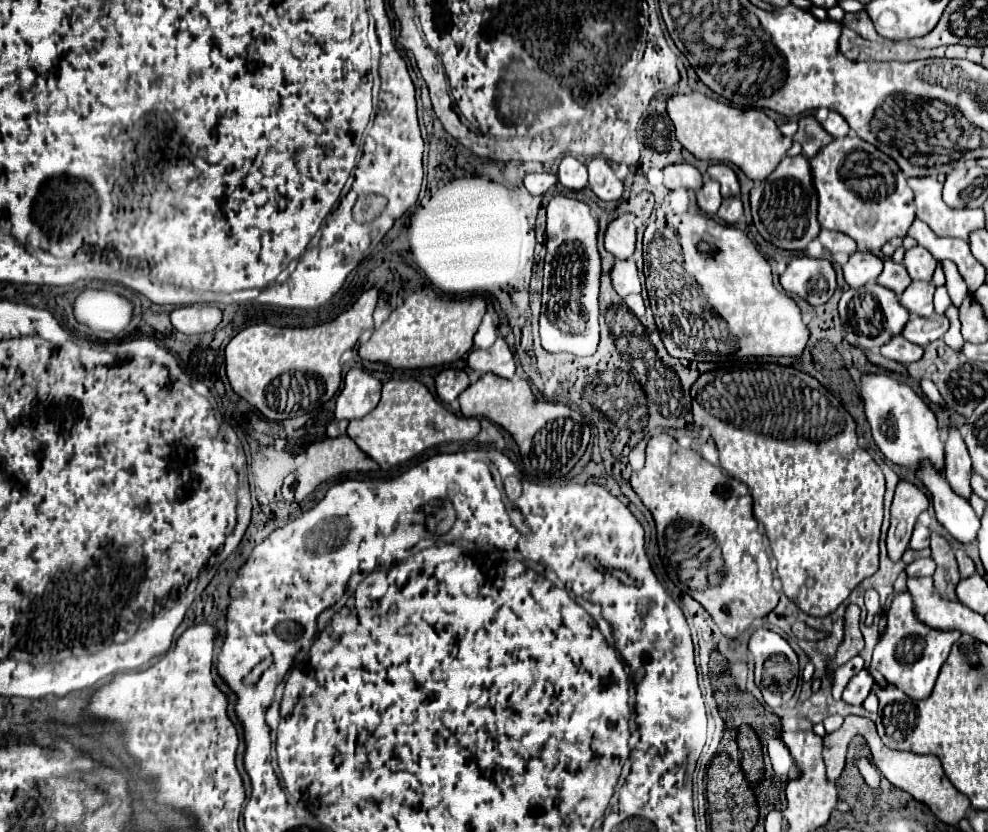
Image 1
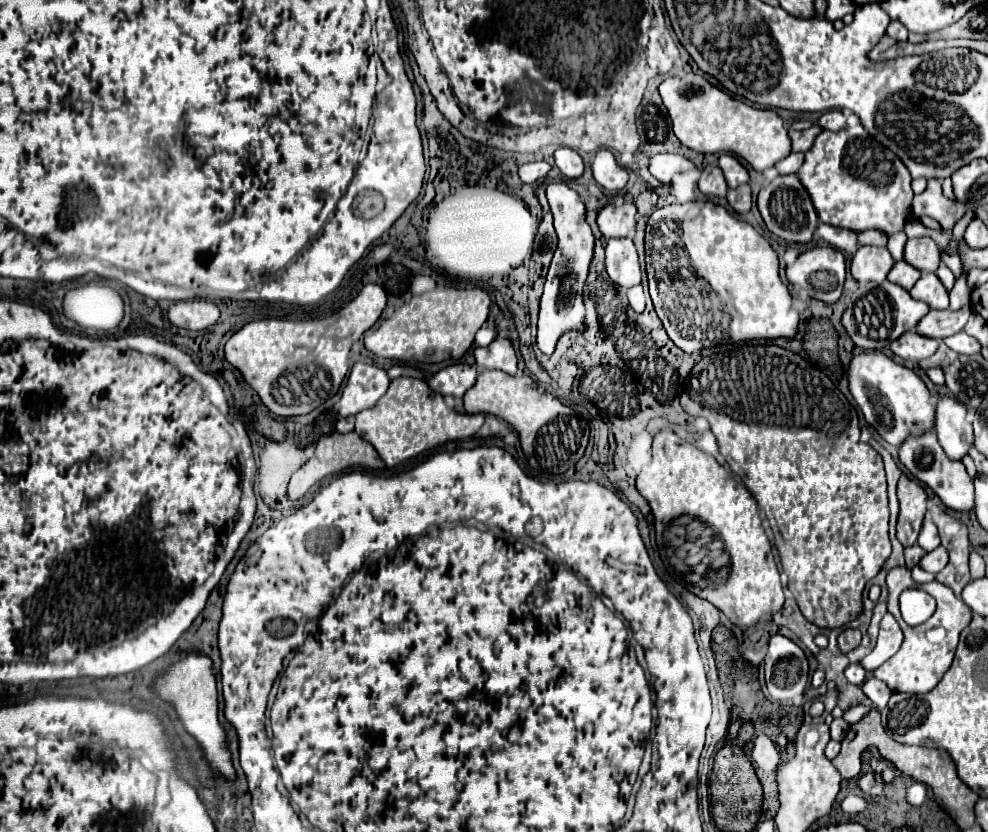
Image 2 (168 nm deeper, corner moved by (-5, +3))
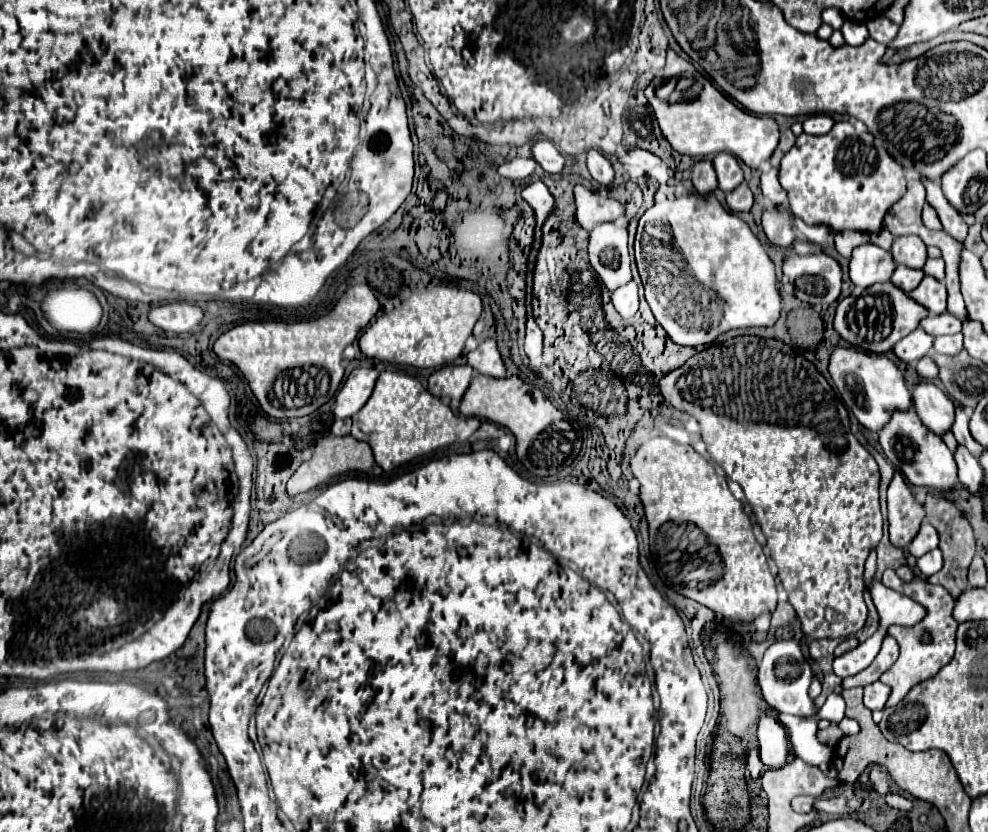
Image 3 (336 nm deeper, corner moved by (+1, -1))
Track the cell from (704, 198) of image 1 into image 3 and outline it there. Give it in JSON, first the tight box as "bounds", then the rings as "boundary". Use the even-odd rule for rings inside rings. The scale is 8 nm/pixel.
{"bounds":[692,160,718,196],"boundary":[[[702,160],[692,168],[692,184],[694,184],[696,192],[702,196],[706,196],[718,188],[716,172],[714,172],[710,160]]]}

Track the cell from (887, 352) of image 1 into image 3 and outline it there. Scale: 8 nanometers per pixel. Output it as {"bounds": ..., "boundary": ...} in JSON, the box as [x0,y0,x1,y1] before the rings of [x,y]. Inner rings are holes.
{"bounds":[894,328,932,362],"boundary":[[[916,328],[910,336],[902,338],[896,346],[894,346],[894,354],[902,360],[902,362],[918,362],[920,358],[924,358],[930,350],[932,350],[932,336],[922,332],[922,328]]]}

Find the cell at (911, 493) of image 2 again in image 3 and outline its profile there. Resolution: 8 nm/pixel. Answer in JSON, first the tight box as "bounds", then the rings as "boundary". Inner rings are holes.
{"bounds":[888,474,924,548],"boundary":[[[894,474],[888,486],[888,522],[890,522],[890,542],[898,548],[906,548],[918,534],[920,522],[924,518],[922,504],[916,502],[904,476]]]}

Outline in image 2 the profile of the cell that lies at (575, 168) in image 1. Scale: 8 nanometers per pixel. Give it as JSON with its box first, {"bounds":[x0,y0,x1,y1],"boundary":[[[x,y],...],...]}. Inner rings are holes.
{"bounds":[554,148,584,178],"boundary":[[[558,148],[554,152],[554,162],[556,166],[560,168],[560,172],[566,176],[566,178],[580,178],[582,172],[584,172],[584,164],[582,164],[582,158],[576,150],[572,148]]]}

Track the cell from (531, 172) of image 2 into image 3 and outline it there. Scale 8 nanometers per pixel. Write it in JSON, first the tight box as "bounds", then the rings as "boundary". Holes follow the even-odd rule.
{"bounds":[498,158,536,180],"boundary":[[[514,158],[514,160],[506,162],[506,164],[502,164],[498,168],[498,174],[502,178],[510,178],[510,180],[526,180],[526,178],[532,176],[534,168],[536,168],[534,160],[530,160],[530,158]]]}

